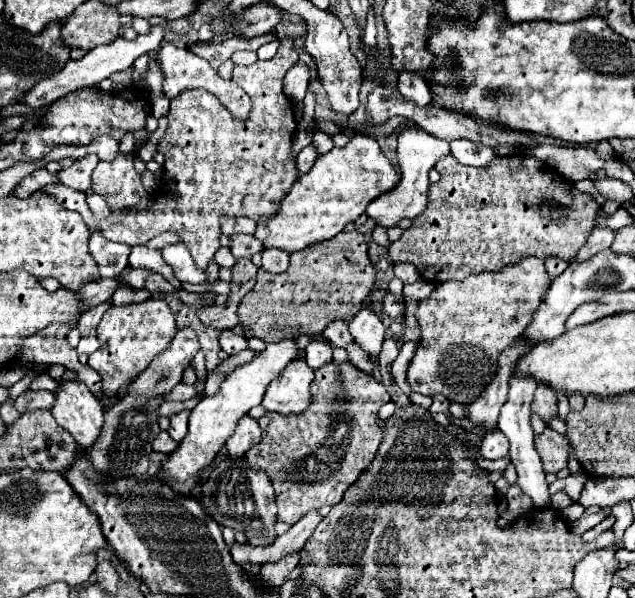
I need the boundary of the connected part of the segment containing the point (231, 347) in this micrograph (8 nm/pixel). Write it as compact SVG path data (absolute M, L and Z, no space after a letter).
M223 330L219 336L219 346L227 356L233 356L247 348L247 338L243 334L235 334L233 330Z

